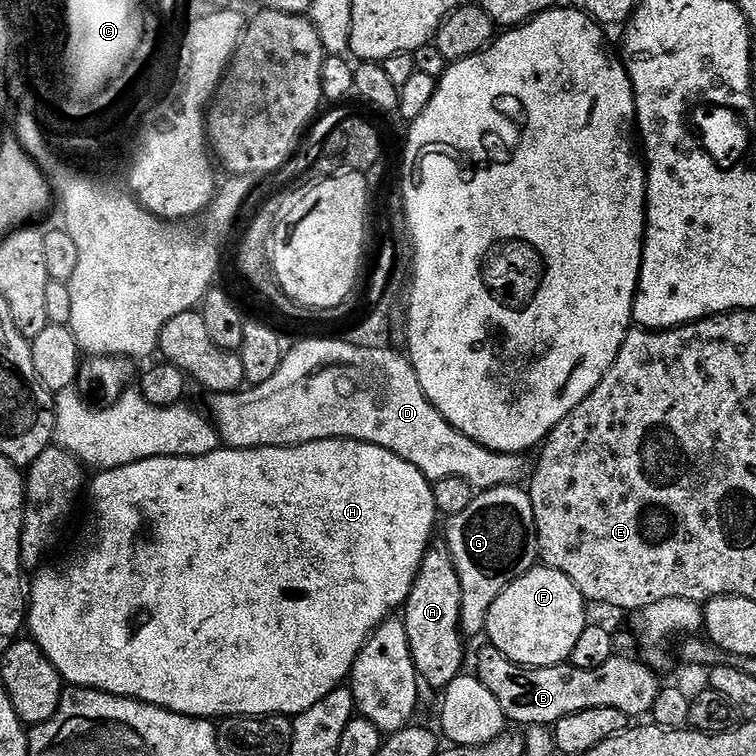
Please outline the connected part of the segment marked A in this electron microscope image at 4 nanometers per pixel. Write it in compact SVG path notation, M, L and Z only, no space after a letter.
M436 550L429 551L402 609L402 619L410 638L416 671L432 684L447 686L461 675L464 640L460 637L460 603L463 600L466 594L460 588L460 575L452 564L452 555L447 550L441 551L441 556Z

